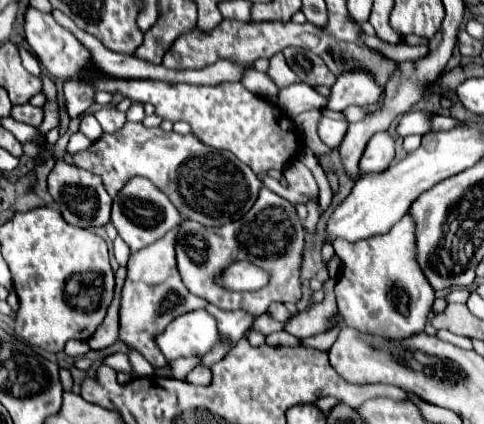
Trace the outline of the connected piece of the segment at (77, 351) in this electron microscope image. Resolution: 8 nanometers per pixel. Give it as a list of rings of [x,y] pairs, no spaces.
[[[71,339],[71,341],[67,341],[67,345],[65,345],[65,353],[67,353],[69,357],[83,357],[87,351],[89,351],[89,345],[87,345],[85,341],[75,341],[75,339]]]

